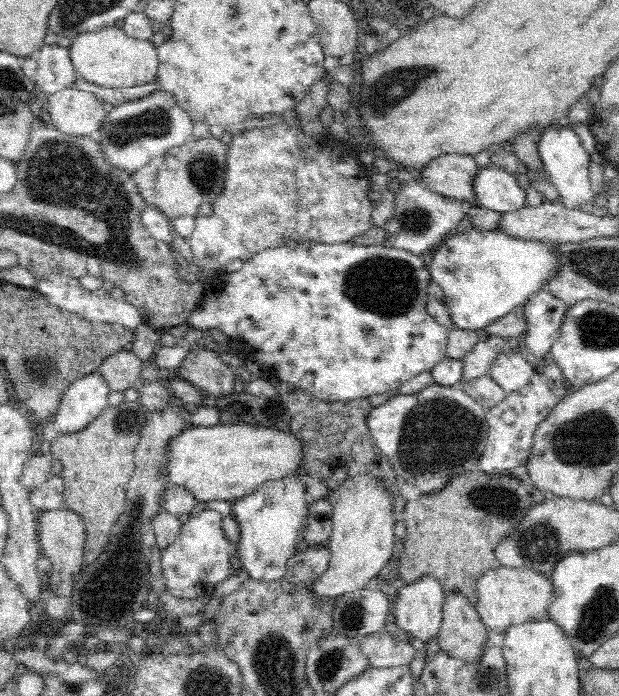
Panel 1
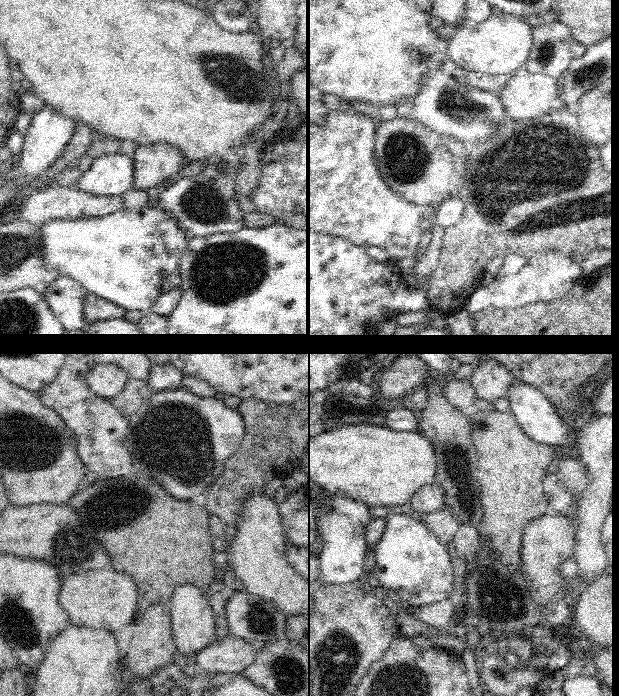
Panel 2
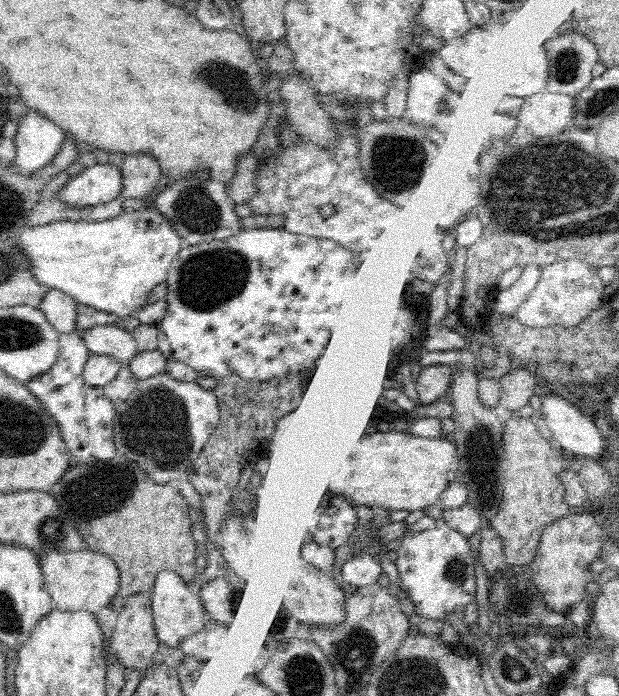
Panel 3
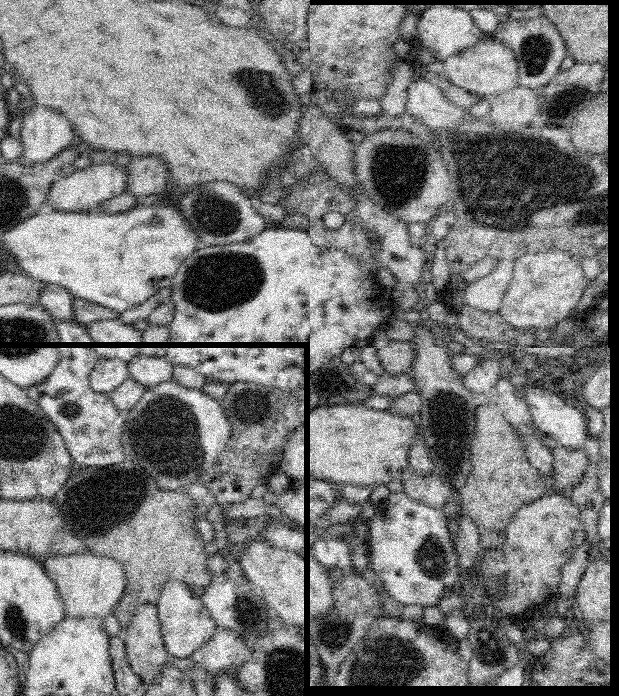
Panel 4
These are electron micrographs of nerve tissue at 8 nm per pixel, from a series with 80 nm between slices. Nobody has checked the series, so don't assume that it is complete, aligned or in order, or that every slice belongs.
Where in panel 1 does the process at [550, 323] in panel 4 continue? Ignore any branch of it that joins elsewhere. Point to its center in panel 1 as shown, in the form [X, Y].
[64, 292]

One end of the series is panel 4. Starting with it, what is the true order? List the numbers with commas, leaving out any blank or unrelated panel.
4, 3, 2, 1

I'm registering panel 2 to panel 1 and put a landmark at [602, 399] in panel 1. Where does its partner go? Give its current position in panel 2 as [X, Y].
[14, 405]

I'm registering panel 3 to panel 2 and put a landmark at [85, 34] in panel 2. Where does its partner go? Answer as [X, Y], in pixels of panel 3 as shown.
[74, 41]

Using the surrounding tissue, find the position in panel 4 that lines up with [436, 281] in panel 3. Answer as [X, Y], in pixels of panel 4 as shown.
[408, 276]

